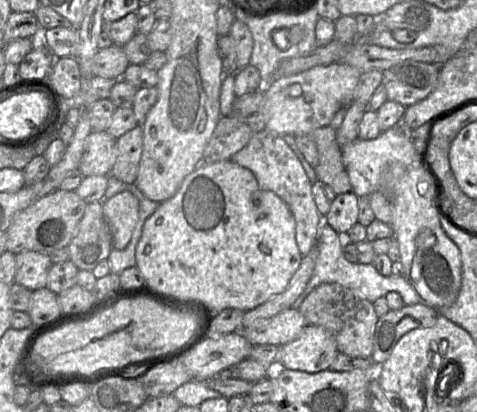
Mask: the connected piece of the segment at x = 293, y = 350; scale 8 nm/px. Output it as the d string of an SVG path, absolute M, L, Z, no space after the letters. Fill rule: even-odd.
M307 325L295 340L282 346L281 367L317 373L329 370L338 353L336 340L328 329Z

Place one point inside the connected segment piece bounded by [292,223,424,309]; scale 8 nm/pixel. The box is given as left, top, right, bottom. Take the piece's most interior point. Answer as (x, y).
(331, 266)

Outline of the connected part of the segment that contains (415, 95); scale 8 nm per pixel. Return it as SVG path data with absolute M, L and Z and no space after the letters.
M406 60L383 71L382 84L387 92L387 99L405 107L426 98L436 87L440 66Z

